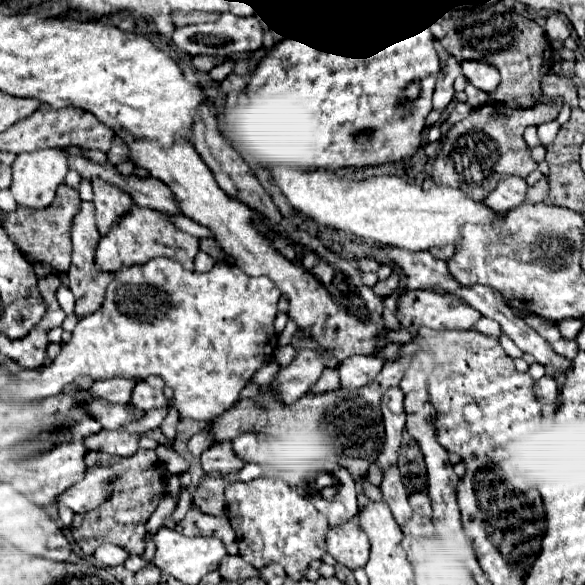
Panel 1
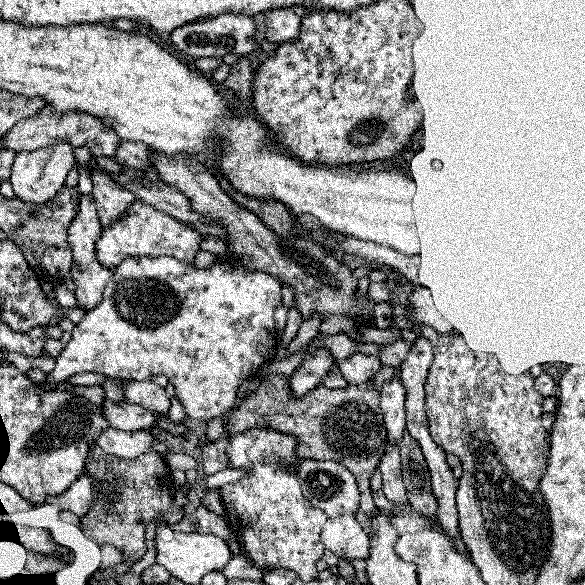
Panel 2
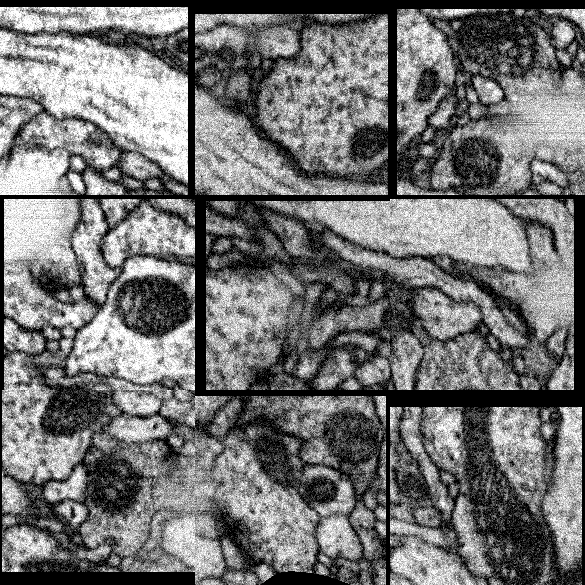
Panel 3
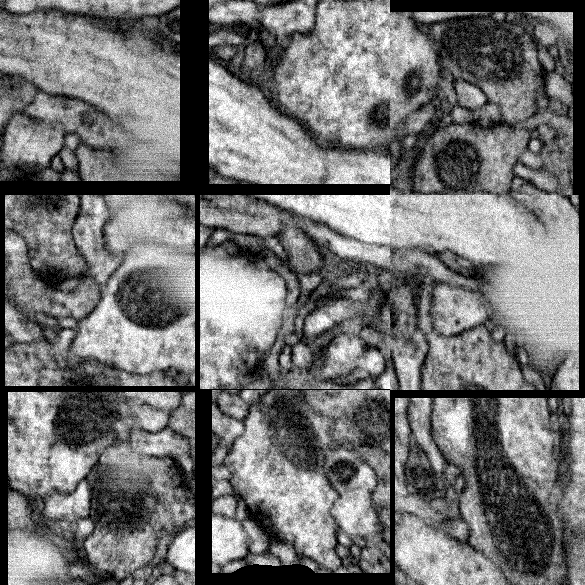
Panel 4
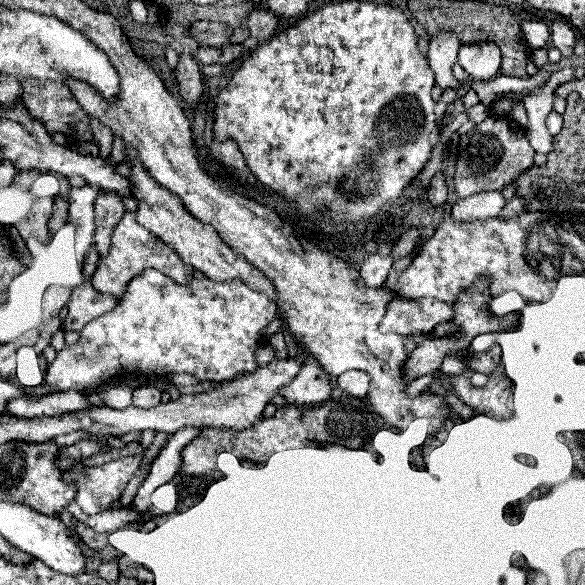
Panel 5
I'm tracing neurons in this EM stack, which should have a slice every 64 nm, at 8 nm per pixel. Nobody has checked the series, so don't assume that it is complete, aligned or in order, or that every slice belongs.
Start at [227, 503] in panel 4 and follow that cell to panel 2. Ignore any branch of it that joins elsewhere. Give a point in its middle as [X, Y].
[201, 521]

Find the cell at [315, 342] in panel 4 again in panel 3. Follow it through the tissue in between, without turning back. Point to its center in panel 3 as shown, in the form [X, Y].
[370, 341]

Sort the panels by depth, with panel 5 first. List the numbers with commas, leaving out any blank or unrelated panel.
5, 1, 2, 3, 4

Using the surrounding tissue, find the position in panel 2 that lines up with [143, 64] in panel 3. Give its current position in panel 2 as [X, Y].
[151, 58]

